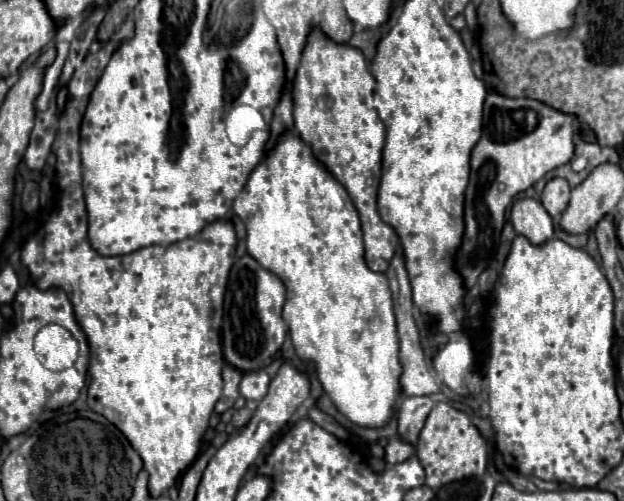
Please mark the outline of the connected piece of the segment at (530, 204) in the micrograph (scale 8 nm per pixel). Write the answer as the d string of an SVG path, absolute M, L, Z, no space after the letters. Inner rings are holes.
M534 198L516 200L510 210L510 220L514 230L528 238L532 244L544 244L554 238L554 223L548 212L540 210L542 206Z

